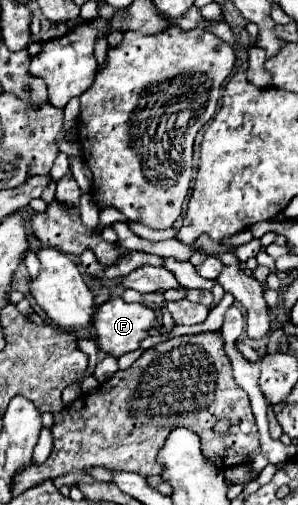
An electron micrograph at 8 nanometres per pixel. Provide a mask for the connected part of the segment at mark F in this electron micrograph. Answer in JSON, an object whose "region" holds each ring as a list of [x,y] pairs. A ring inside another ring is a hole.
{"region":[[[110,298],[102,306],[98,306],[94,316],[94,336],[98,338],[98,346],[102,352],[110,352],[114,358],[132,352],[140,346],[142,340],[150,336],[150,330],[156,326],[158,314],[154,308],[144,304],[128,304],[122,298]]]}

